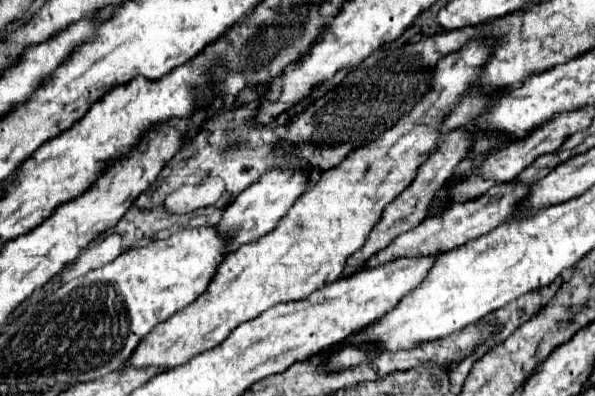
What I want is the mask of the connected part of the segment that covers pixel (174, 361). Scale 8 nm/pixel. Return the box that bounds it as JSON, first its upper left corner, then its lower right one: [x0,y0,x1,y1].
[128,41,490,373]

